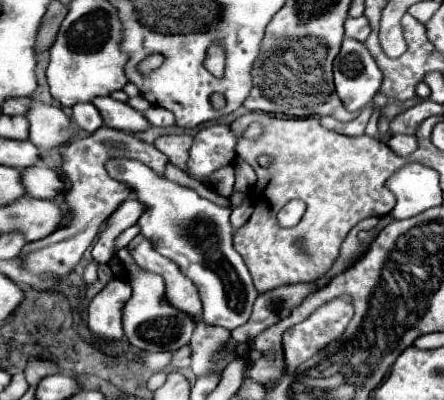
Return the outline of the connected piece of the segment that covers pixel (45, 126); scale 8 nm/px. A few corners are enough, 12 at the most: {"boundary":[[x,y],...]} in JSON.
{"boundary":[[31,101],[29,141],[53,149],[71,139],[71,119],[55,105]]}

